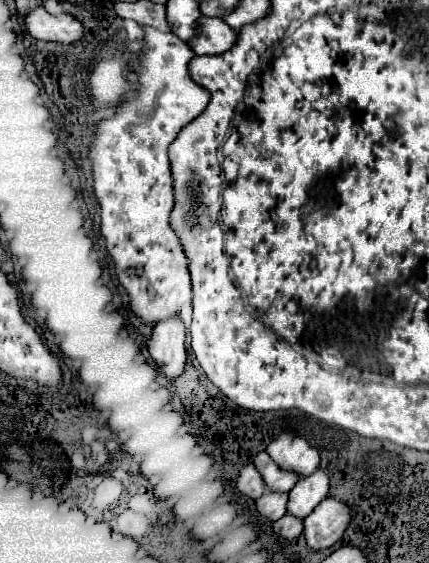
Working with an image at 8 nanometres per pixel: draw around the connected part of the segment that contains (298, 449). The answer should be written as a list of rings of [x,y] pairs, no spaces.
[[[283,432],[271,440],[267,452],[281,468],[295,470],[301,476],[309,476],[319,466],[319,452],[305,438],[297,438],[291,432]]]

